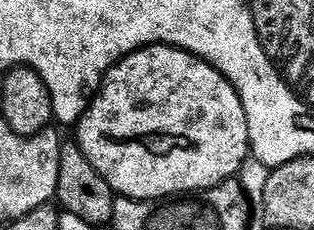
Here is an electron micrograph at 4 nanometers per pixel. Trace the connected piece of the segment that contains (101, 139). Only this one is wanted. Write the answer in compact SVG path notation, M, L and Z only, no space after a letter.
M165 45L143 47L141 51L134 51L114 64L106 72L101 87L91 98L86 114L78 120L76 130L78 130L76 142L88 157L88 161L92 161L96 173L100 173L104 181L108 181L108 185L115 193L127 199L168 199L196 191L206 191L209 187L215 187L217 183L235 178L252 155L248 137L248 117L244 113L244 105L240 101L238 90L215 67L208 66L198 56L190 54L189 51L182 51L178 47Z

